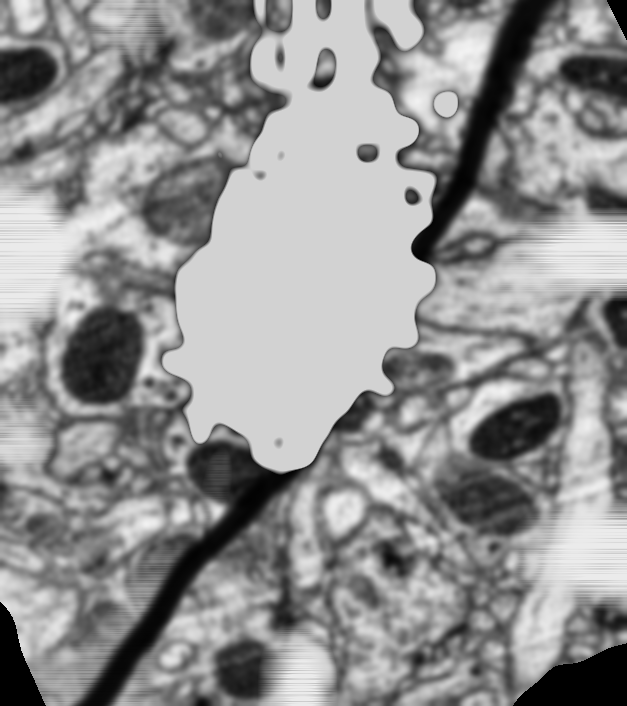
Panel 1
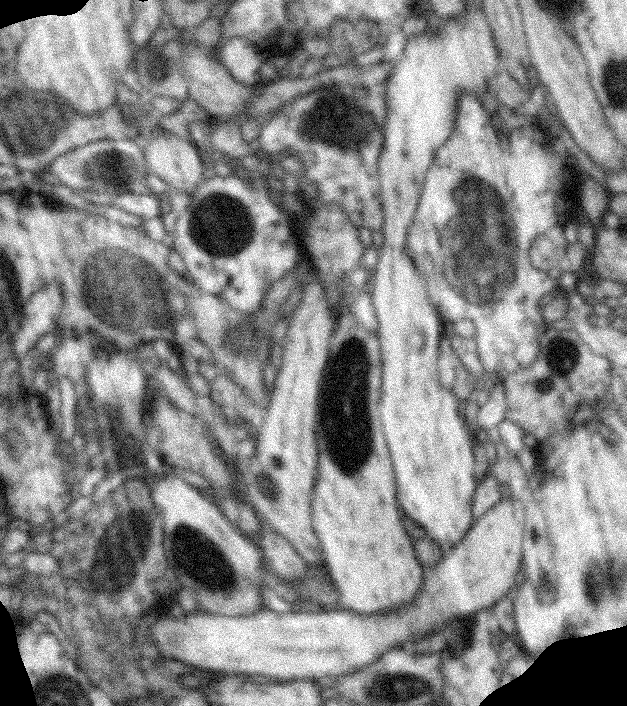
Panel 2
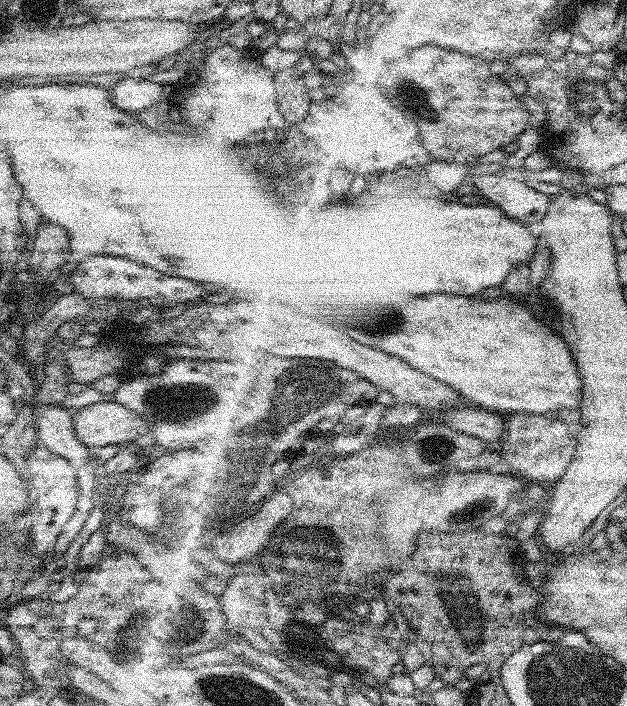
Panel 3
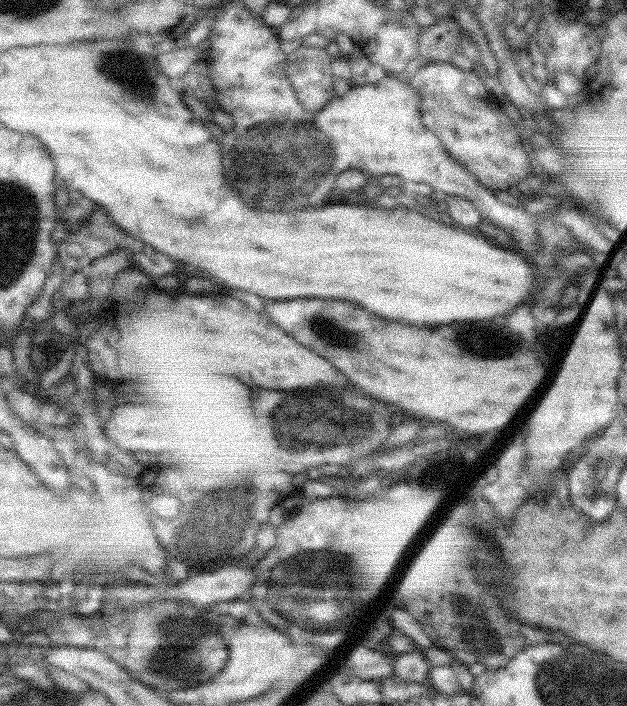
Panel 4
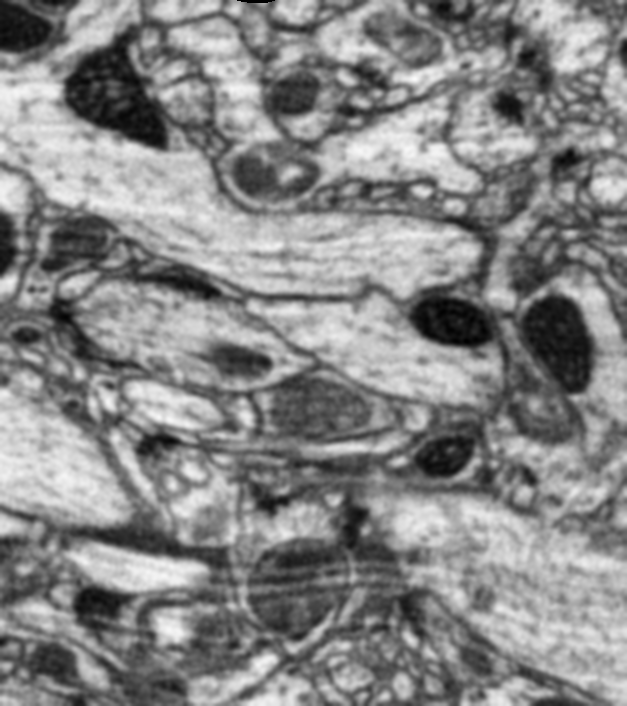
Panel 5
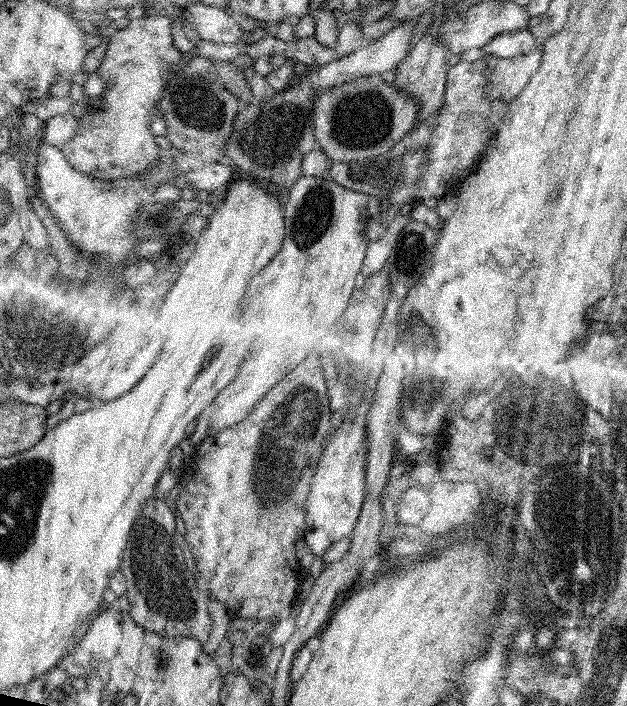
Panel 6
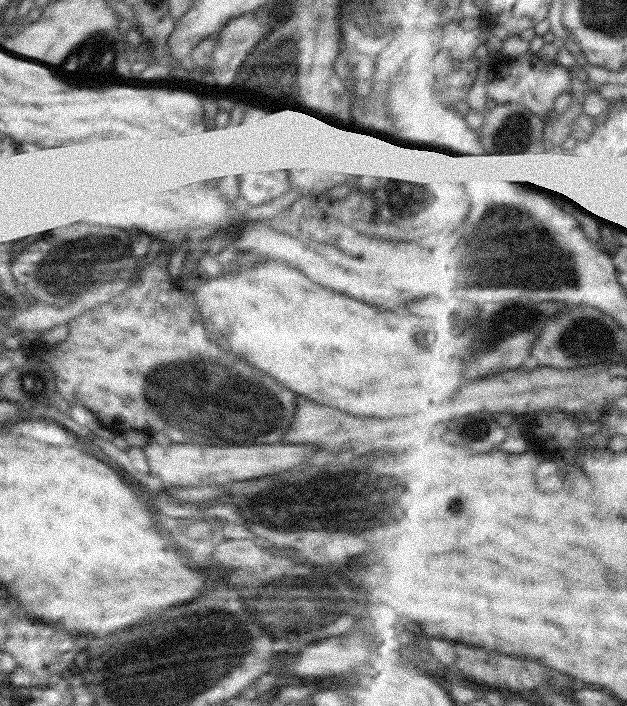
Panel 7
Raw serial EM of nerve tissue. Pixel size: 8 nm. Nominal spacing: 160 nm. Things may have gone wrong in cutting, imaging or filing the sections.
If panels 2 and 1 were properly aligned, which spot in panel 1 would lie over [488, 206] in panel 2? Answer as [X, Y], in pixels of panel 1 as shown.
[160, 195]

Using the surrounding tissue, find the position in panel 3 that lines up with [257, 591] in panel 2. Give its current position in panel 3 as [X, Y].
[534, 478]

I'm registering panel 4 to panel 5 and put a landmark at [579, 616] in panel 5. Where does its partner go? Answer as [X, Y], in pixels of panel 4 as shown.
[581, 569]

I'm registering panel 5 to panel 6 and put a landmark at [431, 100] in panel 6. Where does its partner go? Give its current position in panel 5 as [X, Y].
[614, 418]

